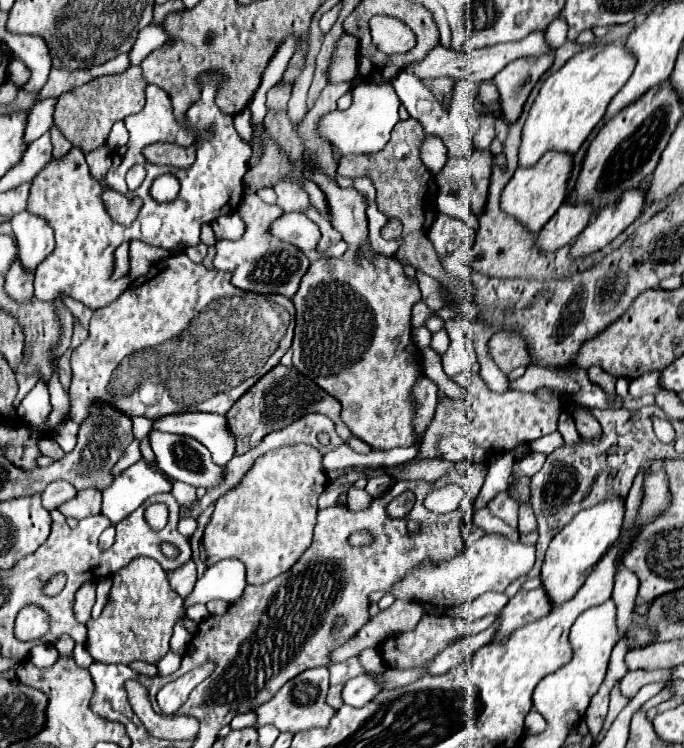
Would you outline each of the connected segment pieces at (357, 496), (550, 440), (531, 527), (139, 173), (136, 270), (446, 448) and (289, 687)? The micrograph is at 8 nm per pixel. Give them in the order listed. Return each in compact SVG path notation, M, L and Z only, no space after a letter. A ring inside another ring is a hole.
M350 486L350 490L348 490L348 508L352 510L352 512L360 512L362 508L368 508L370 506L370 500L372 500L372 496L366 492L366 490L358 490L358 488L354 488L354 486Z
M548 434L548 436L544 436L544 438L538 438L538 440L530 442L530 446L532 446L532 450L538 450L538 452L544 452L544 454L550 454L552 450L558 448L558 444L562 446L562 442L564 442L562 436Z
M520 506L520 514L518 514L520 522L518 522L518 530L520 534L528 534L528 532L536 532L536 520L534 520L534 514L530 508L526 506Z
M136 164L136 166L132 166L130 170L128 170L128 174L126 174L126 182L128 182L128 190L136 190L142 182L144 182L144 166L142 164Z
M138 240L130 242L130 270L128 270L128 278L136 280L138 276L146 276L146 272L150 270L150 266L162 258L170 256L170 252L166 252L164 248L154 248L150 244L142 244Z
M446 436L440 440L440 452L442 452L442 458L444 460L468 460L472 458L472 450L470 450L470 442L462 436Z
M310 668L302 674L298 674L294 680L290 680L290 684L284 684L282 692L278 692L278 696L274 696L272 700L268 700L260 708L256 708L256 716L258 716L256 726L274 724L276 728L280 728L280 732L284 732L284 730L298 732L298 730L308 730L308 728L316 728L316 726L326 726L336 712L334 708L330 708L326 704L326 692L328 692L328 670ZM314 686L320 688L316 702L314 702Z

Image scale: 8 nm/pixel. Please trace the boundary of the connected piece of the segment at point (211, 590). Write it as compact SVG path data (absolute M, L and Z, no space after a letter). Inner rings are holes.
M226 558L220 560L218 564L210 566L204 576L196 582L196 588L192 590L192 594L184 600L184 614L186 616L186 608L190 604L202 602L206 604L208 600L234 600L238 598L246 588L246 564L242 564L242 560L234 560L234 558Z

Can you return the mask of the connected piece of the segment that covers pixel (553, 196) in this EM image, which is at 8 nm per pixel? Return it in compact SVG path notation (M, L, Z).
M546 152L532 168L516 168L500 196L502 212L514 216L528 232L538 234L566 198L566 182L572 170L572 156L562 152Z

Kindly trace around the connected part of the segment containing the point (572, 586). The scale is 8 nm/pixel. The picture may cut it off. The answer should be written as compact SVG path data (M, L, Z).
M618 498L608 500L600 506L578 512L572 518L572 522L552 538L542 564L542 574L540 574L542 588L546 590L546 596L552 608L562 606L582 588L582 584L586 582L586 578L590 576L598 560L610 550L614 540L620 536L622 518L624 518L624 502Z

